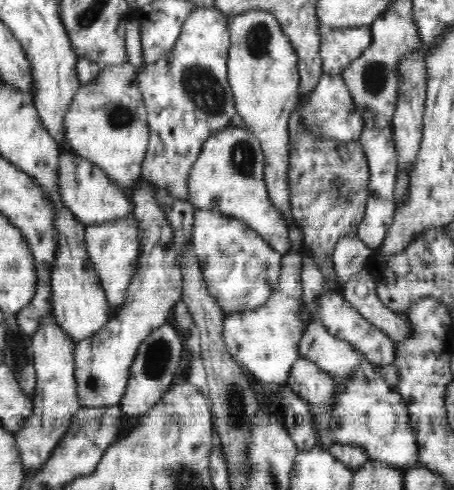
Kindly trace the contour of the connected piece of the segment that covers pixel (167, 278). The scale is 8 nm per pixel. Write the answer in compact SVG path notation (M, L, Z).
M141 179L132 188L132 215L138 221L138 233L140 233L140 256L138 256L138 270L130 280L130 286L126 290L124 302L115 310L114 316L106 323L102 330L91 338L76 343L75 347L75 381L77 382L77 396L81 407L96 408L96 406L120 405L124 397L131 367L136 359L138 349L146 338L154 331L172 322L173 309L183 296L183 276L180 265L177 263L179 253L173 243L173 228L165 217L163 208L155 199L156 187L145 179Z

